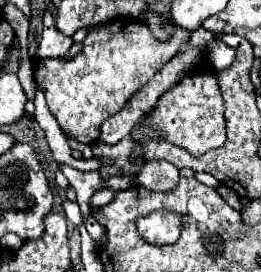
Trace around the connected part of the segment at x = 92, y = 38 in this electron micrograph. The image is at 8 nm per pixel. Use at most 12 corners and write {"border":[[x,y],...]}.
{"border":[[147,23],[89,27],[71,61],[35,61],[67,135],[105,119],[185,45]]}

